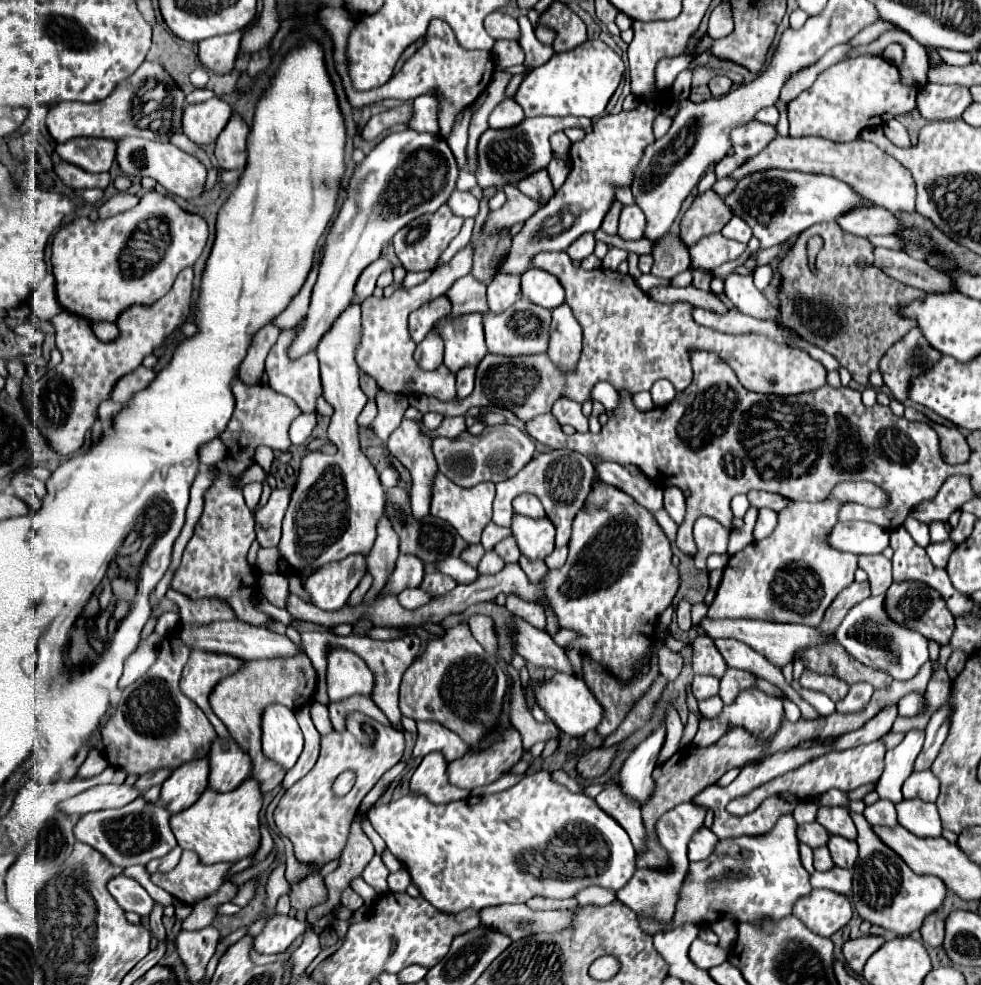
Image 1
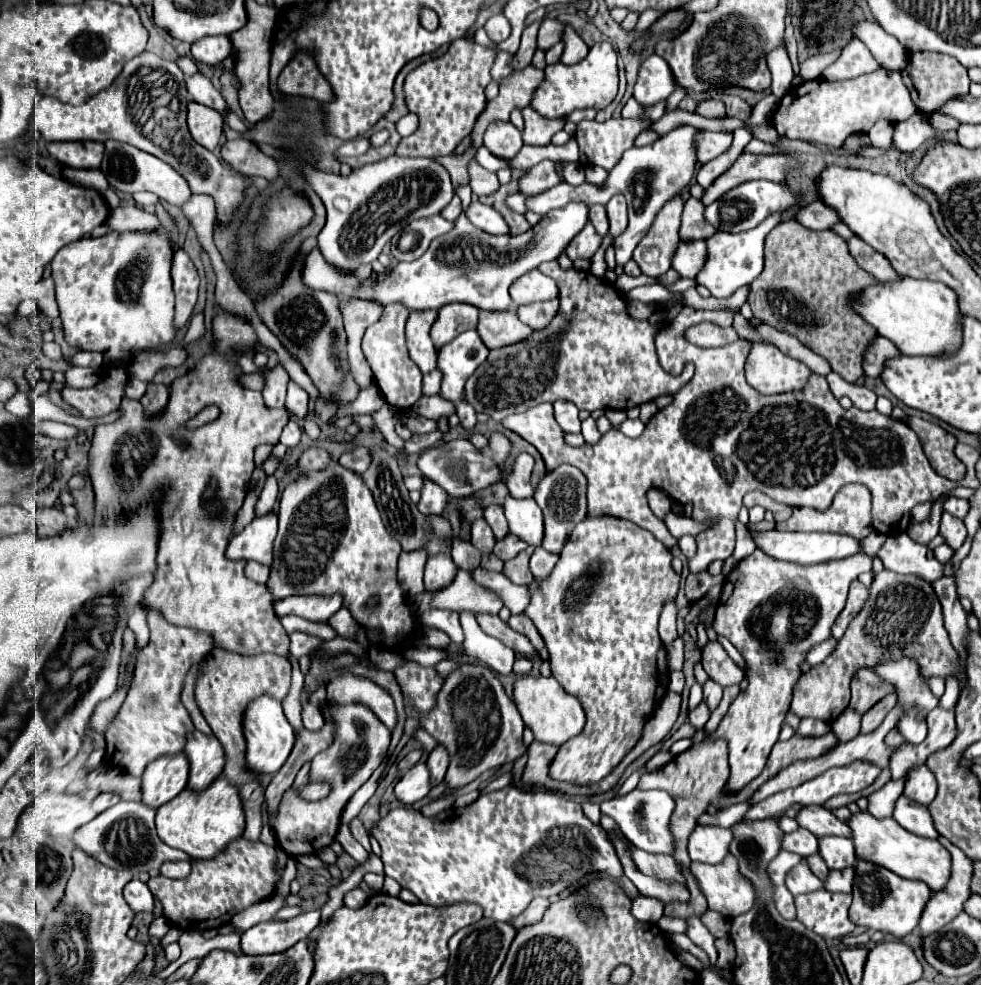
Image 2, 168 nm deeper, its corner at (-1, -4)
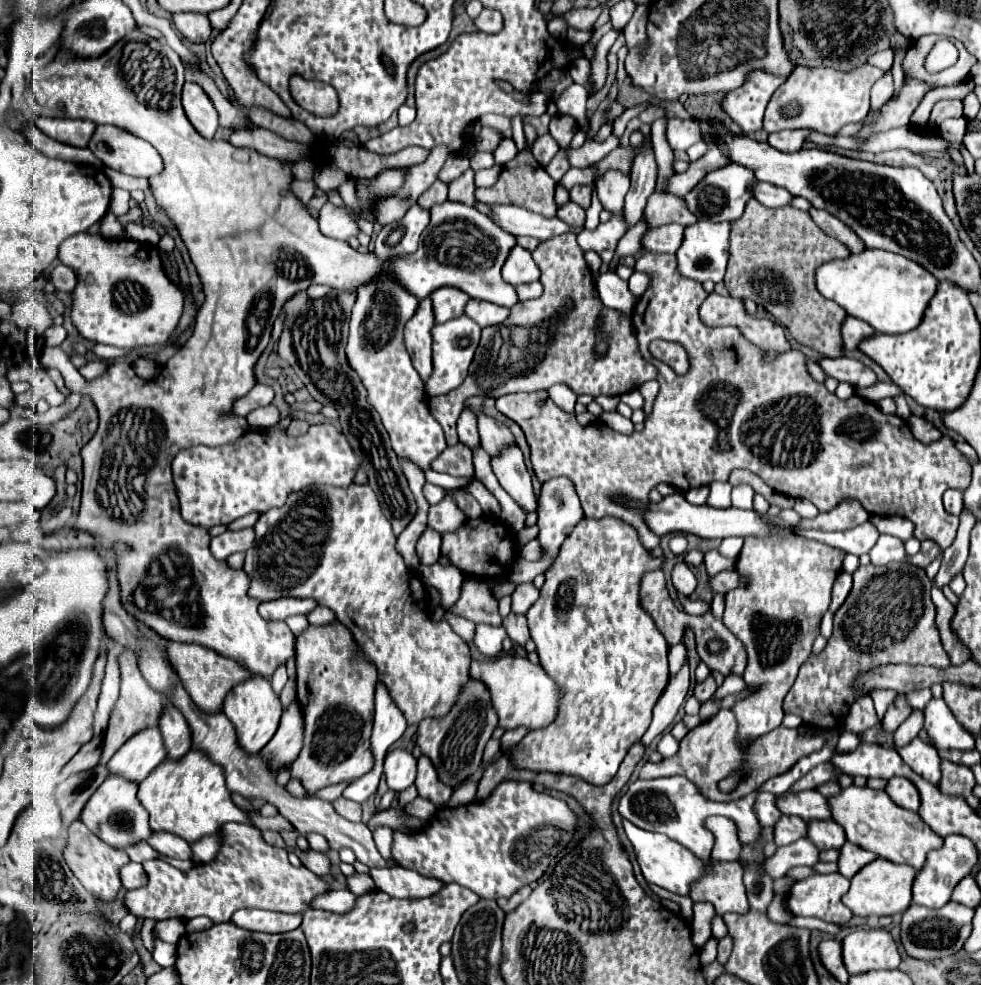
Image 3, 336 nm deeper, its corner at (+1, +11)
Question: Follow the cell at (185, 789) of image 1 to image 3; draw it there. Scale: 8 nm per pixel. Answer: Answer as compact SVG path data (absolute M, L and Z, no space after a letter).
M149 728L149 732L141 732L141 736L133 736L117 756L107 762L109 772L115 772L131 782L143 782L157 766L167 760L167 748L157 728Z

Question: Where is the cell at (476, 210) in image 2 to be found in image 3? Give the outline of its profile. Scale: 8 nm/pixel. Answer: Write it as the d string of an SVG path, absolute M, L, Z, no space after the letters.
M491 204L489 218L501 226L507 232L513 232L517 236L535 236L539 240L549 240L553 236L559 236L563 232L579 234L579 228L569 228L565 222L555 218L543 218L535 212L529 212L525 208L517 208L511 204Z

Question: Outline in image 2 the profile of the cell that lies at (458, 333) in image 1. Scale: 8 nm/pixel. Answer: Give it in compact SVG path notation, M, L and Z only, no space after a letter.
M465 331L437 351L437 367L443 373L439 395L451 403L463 397L465 381L487 359L489 349L483 347L477 331Z

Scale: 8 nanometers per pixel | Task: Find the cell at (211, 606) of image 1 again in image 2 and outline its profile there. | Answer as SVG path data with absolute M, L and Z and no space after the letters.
M159 611L147 613L149 643L139 651L135 663L133 685L107 727L107 759L125 773L139 777L147 763L161 755L175 755L183 751L185 735L195 731L187 709L181 703L181 689L187 671L199 663L203 655L213 649L211 635L193 629L183 629L167 623Z

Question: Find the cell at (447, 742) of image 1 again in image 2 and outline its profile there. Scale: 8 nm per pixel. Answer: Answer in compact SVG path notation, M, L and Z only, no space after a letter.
M437 745L437 747L429 753L425 765L427 765L429 775L431 775L431 787L437 787L437 785L443 781L445 771L447 771L447 751L445 751L441 745Z

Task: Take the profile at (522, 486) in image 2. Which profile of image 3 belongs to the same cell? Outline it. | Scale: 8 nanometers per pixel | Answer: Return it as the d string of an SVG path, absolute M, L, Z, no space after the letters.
M477 412L477 427L480 436L480 443L491 456L499 456L501 450L509 444L517 444L515 436L507 426L497 422L491 416L485 416L483 412Z

